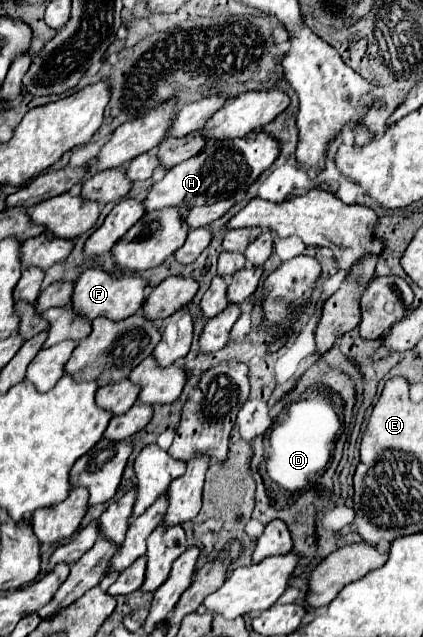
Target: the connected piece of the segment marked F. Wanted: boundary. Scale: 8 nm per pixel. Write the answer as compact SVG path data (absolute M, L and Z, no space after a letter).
M89 268L77 278L73 294L71 294L69 308L77 316L83 316L89 322L97 316L105 316L109 320L125 320L141 308L141 304L145 300L145 296L143 296L145 286L147 286L147 280L141 278L141 276L131 276L131 274L111 276L111 274L107 274L99 268Z

